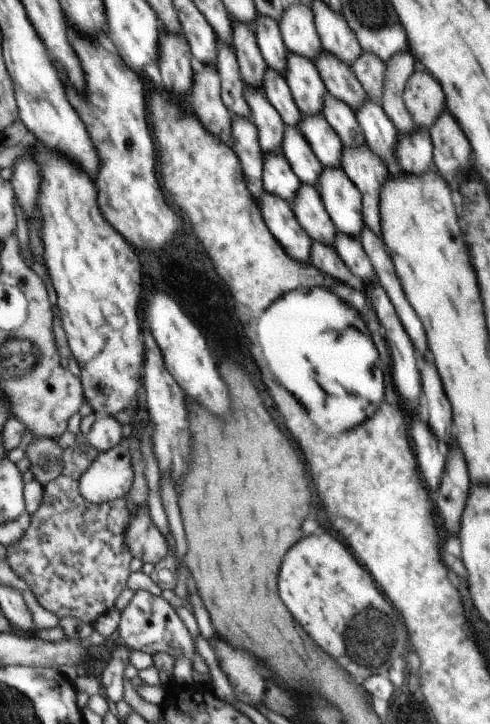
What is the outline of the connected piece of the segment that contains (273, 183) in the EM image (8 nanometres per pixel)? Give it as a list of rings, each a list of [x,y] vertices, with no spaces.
[[[280,150],[262,154],[262,158],[263,176],[261,178],[264,191],[291,204],[299,190],[300,182],[292,168],[289,168],[288,160],[285,160]]]

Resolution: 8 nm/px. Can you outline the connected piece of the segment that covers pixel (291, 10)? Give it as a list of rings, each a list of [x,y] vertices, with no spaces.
[[[304,4],[285,5],[276,22],[283,44],[291,54],[299,54],[312,63],[322,55],[319,33],[312,9]]]

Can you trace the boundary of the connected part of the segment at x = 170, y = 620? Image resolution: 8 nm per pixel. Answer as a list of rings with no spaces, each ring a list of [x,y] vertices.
[[[147,590],[136,591],[120,614],[120,623],[117,628],[120,641],[124,642],[131,650],[142,651],[151,656],[166,653],[175,656],[175,658],[187,657],[192,662],[195,652],[198,651],[187,624],[181,620],[179,615],[165,598],[155,596]]]

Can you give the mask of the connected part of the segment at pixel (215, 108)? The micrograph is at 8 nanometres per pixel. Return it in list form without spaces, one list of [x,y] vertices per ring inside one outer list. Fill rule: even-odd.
[[[203,65],[203,70],[194,74],[193,92],[189,98],[196,108],[201,124],[235,148],[233,137],[234,114],[227,108],[222,98],[222,80],[216,65]]]

